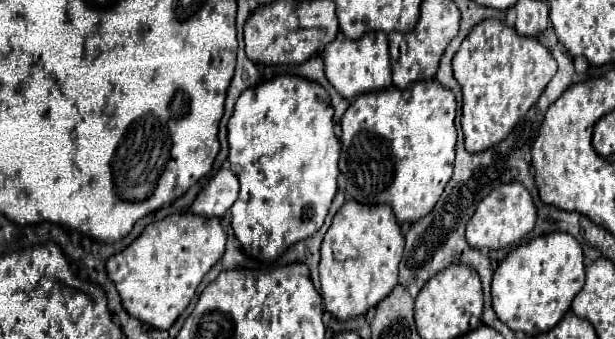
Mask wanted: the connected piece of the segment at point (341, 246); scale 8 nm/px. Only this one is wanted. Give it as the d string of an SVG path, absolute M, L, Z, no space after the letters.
M355 200L345 202L341 210L335 214L321 246L319 274L321 274L321 296L325 310L331 312L337 320L349 320L367 314L369 308L375 308L383 298L387 298L391 290L397 286L397 266L403 256L403 244L405 244L403 234L393 216L393 210L387 204L363 206Z

